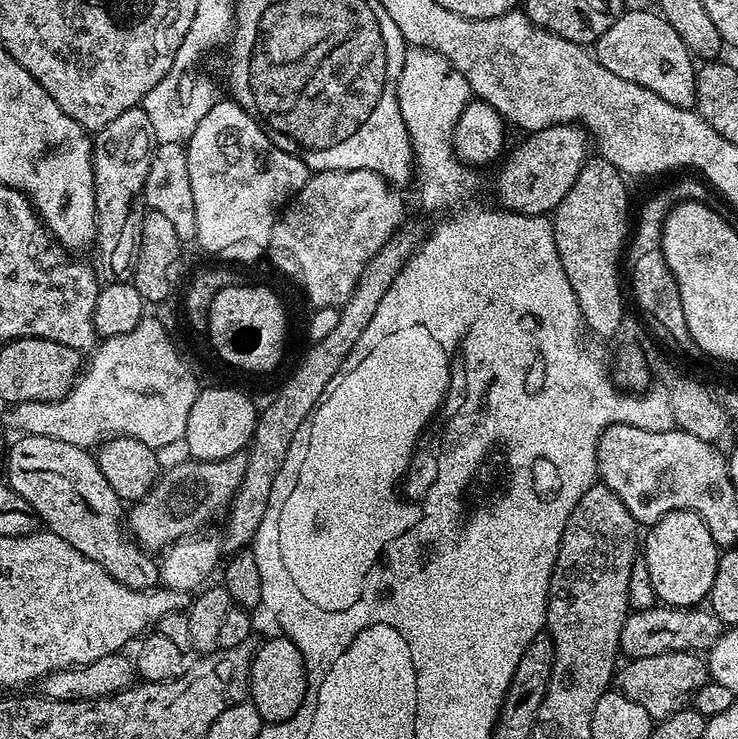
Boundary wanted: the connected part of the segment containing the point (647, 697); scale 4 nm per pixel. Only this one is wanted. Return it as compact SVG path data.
M695 652L654 654L650 658L628 660L625 665L615 673L615 687L623 696L630 698L630 702L638 702L638 706L642 706L656 722L684 711L697 690L710 680L707 663Z

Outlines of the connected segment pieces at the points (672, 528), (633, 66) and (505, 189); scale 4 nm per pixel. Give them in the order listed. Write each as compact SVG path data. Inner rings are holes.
M668 512L647 529L648 537L642 540L642 558L650 570L656 599L670 608L694 608L703 605L708 591L714 586L714 570L718 570L721 549L710 538L706 522L693 512Z
M625 11L614 26L606 30L594 45L594 59L610 74L618 74L624 80L633 80L646 90L654 90L658 98L666 98L679 108L692 108L696 102L696 70L694 57L678 38L674 26L666 22L659 11ZM693 63L693 64L692 64Z
M555 124L531 133L512 152L512 157L496 176L499 207L521 212L524 216L542 216L555 213L561 207L568 191L581 179L589 159L590 137L578 124Z

